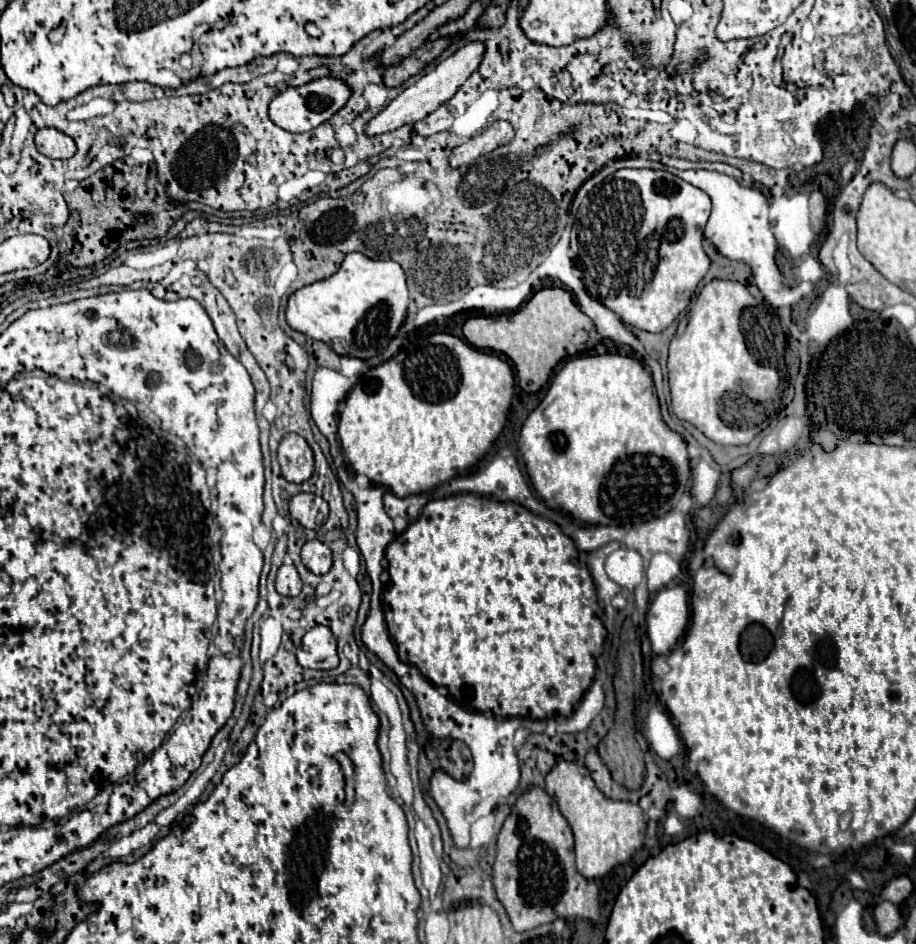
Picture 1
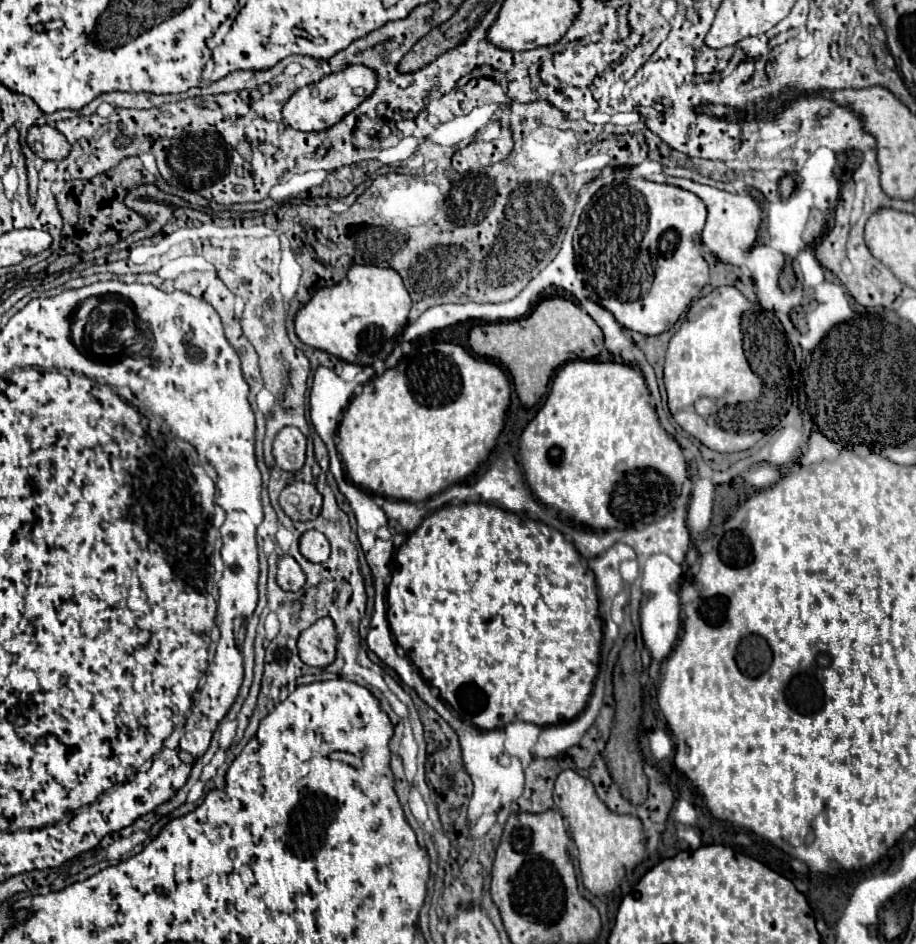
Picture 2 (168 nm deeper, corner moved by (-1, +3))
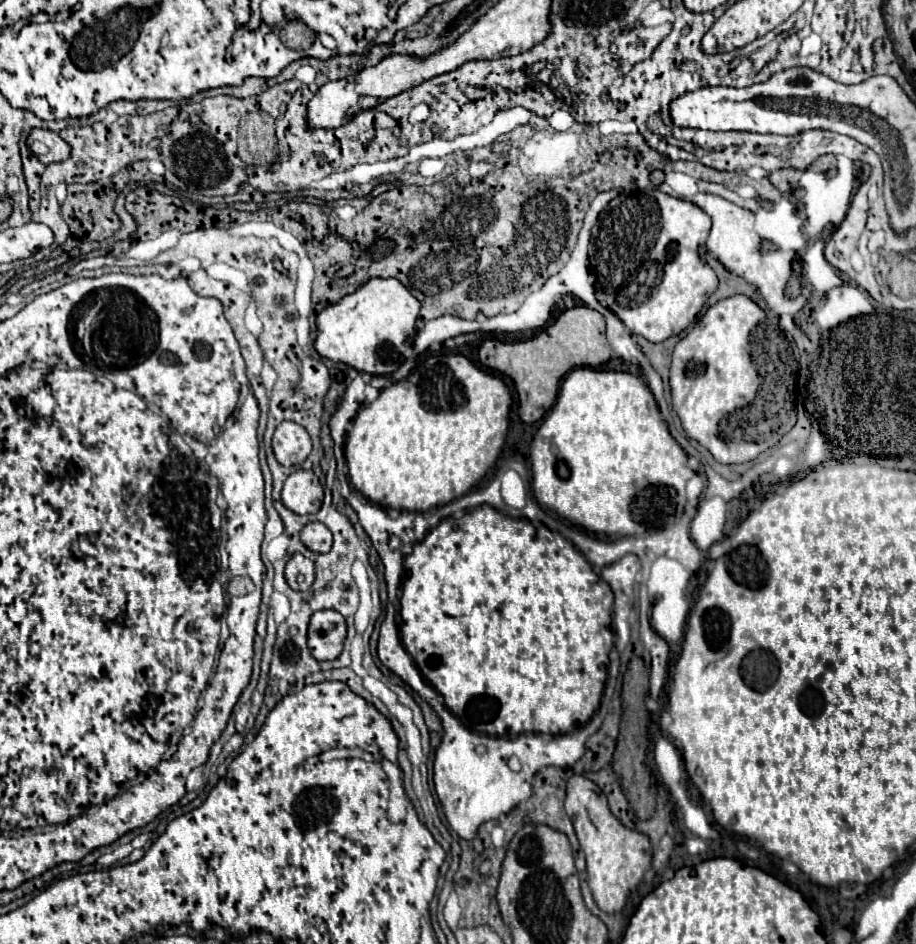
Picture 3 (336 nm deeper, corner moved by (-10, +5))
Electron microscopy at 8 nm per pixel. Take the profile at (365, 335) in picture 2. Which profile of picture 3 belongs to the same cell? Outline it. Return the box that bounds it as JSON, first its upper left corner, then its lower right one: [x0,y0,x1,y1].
[313,278,419,376]

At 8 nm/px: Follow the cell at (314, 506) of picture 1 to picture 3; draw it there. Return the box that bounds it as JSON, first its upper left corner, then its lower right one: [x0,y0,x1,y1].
[281,470,323,514]

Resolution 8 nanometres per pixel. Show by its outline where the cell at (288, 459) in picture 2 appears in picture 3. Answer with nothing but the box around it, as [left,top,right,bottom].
[273,422,311,468]

